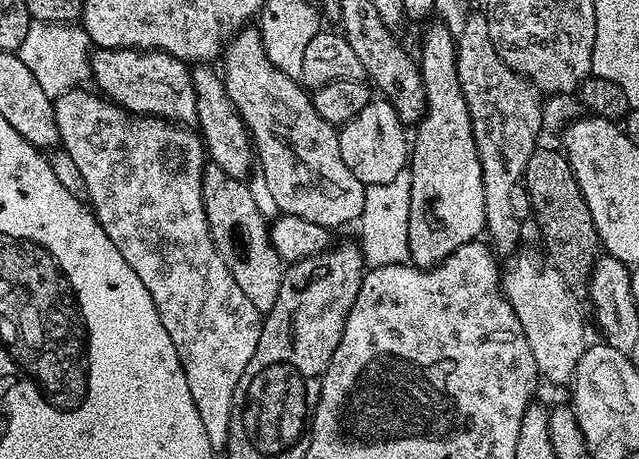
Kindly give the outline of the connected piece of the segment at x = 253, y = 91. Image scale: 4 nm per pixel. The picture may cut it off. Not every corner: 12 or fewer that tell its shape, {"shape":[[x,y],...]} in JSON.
{"shape":[[259,29],[221,56],[257,167],[282,214],[328,229],[367,187],[336,124],[269,61]]}

